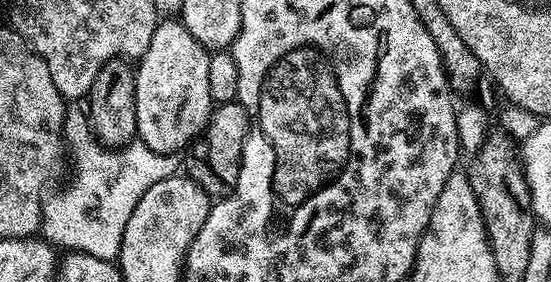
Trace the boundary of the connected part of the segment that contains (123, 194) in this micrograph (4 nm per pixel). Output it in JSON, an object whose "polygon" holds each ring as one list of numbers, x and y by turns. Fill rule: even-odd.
{"polygon":[[81,117,67,124,66,141,76,153,76,177,72,181,68,192,61,197,60,203,45,202,43,226,48,227,46,238,49,243,57,248,67,249,69,252,81,251,90,257,98,257,109,261,120,258,120,246,122,237,126,233,126,221,130,221,130,213,134,213,134,205,142,201,142,193,150,189,150,185,158,185,158,181,168,179,177,174,182,167,182,159,179,154,163,155,154,153,145,143,133,141,126,147,119,149,107,149,102,146,95,135,87,118]]}

